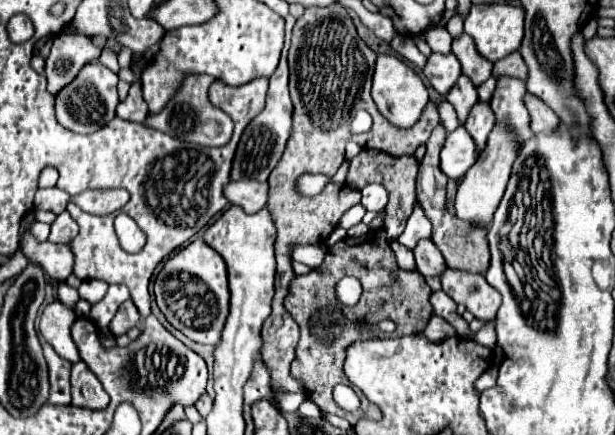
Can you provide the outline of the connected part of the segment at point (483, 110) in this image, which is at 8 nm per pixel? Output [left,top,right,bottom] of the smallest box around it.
[466,101,494,155]

